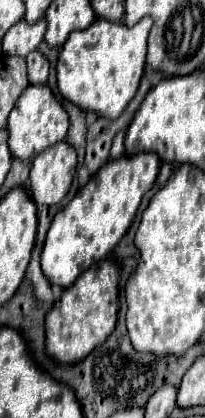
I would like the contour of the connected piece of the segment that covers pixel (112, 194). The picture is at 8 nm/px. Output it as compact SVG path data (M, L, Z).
M152 152L110 160L90 178L74 200L54 216L42 250L42 272L52 284L68 288L86 268L114 250L130 228L142 196L152 188L158 166L160 158Z

